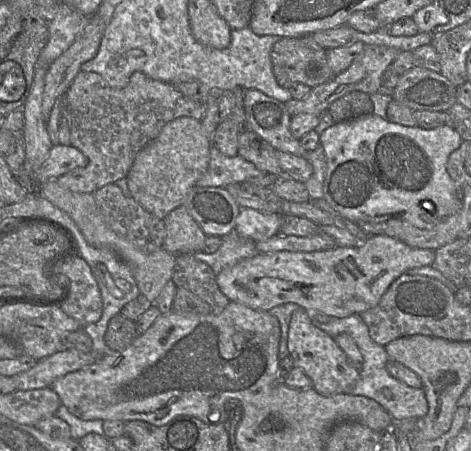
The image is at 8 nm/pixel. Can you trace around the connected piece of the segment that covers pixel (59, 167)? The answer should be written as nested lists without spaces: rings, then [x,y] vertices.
[[[54,145],[35,172],[35,188],[49,179],[58,179],[65,173],[87,166],[88,158],[73,146]]]

